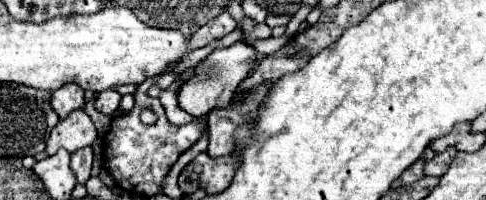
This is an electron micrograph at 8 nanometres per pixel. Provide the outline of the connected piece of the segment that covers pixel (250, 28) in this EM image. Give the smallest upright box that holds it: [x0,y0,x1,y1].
[236,16,272,46]

